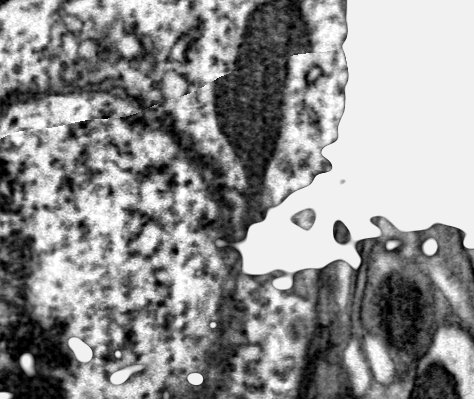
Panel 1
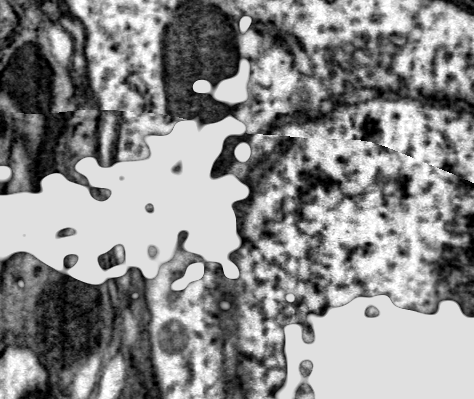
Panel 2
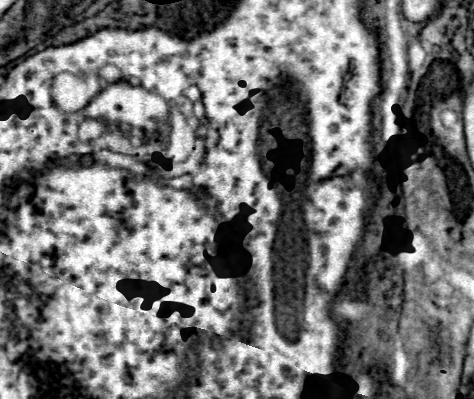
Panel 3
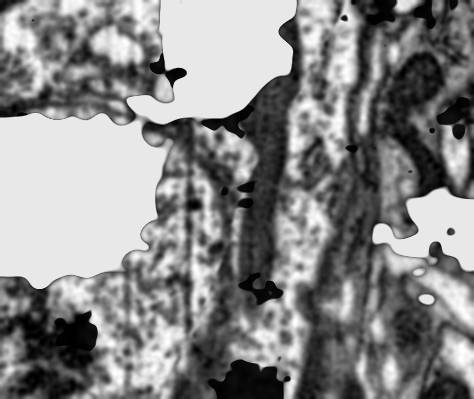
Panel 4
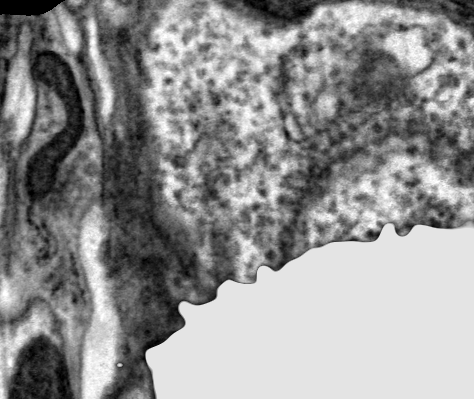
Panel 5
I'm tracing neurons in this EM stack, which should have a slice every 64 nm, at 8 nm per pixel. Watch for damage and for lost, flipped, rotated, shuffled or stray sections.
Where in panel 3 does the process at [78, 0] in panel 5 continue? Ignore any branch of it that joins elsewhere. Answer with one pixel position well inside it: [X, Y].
[420, 1]

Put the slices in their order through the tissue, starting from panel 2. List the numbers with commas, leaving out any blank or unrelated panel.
2, 1, 4, 3, 5

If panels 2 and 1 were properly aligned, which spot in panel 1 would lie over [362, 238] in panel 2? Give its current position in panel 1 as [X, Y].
[109, 227]

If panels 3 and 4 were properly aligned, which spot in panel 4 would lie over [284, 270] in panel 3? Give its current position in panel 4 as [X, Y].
[251, 258]

